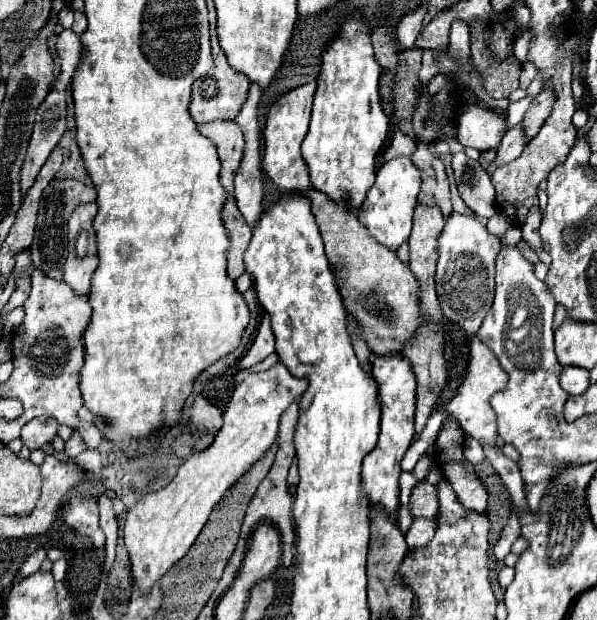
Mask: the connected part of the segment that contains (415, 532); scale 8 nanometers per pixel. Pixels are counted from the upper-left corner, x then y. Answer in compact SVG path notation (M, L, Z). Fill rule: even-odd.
M421 518L415 520L415 524L407 532L407 546L425 546L431 540L431 534L435 534L435 520L433 522L423 522Z

